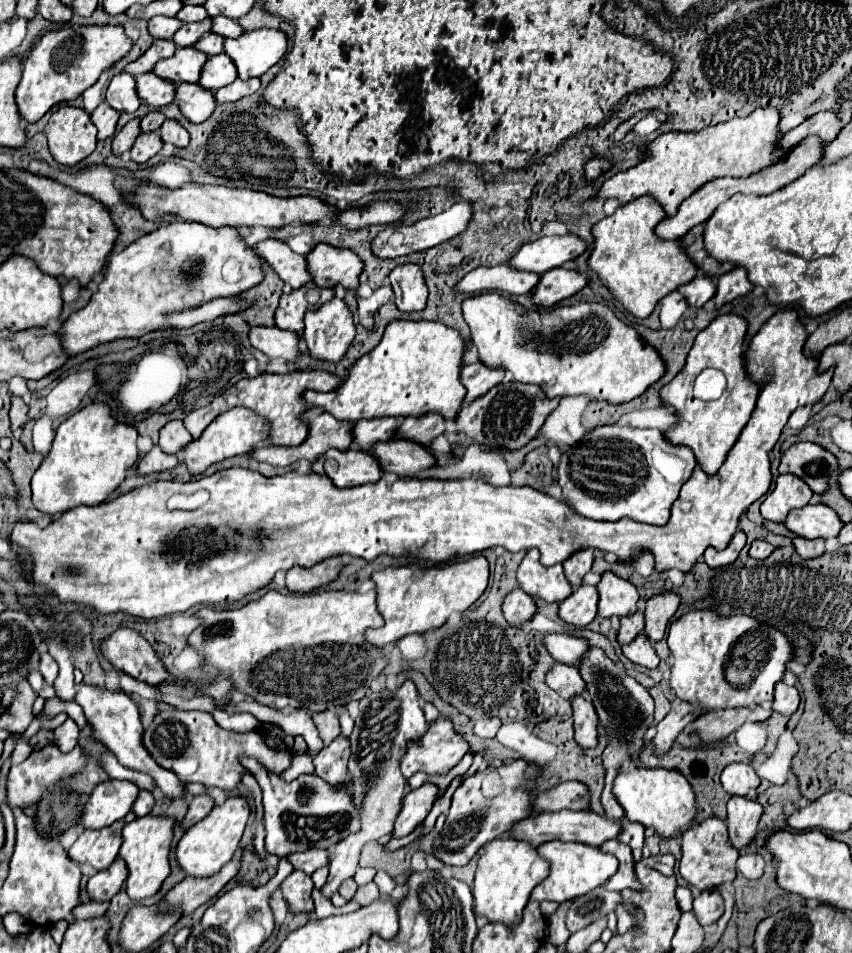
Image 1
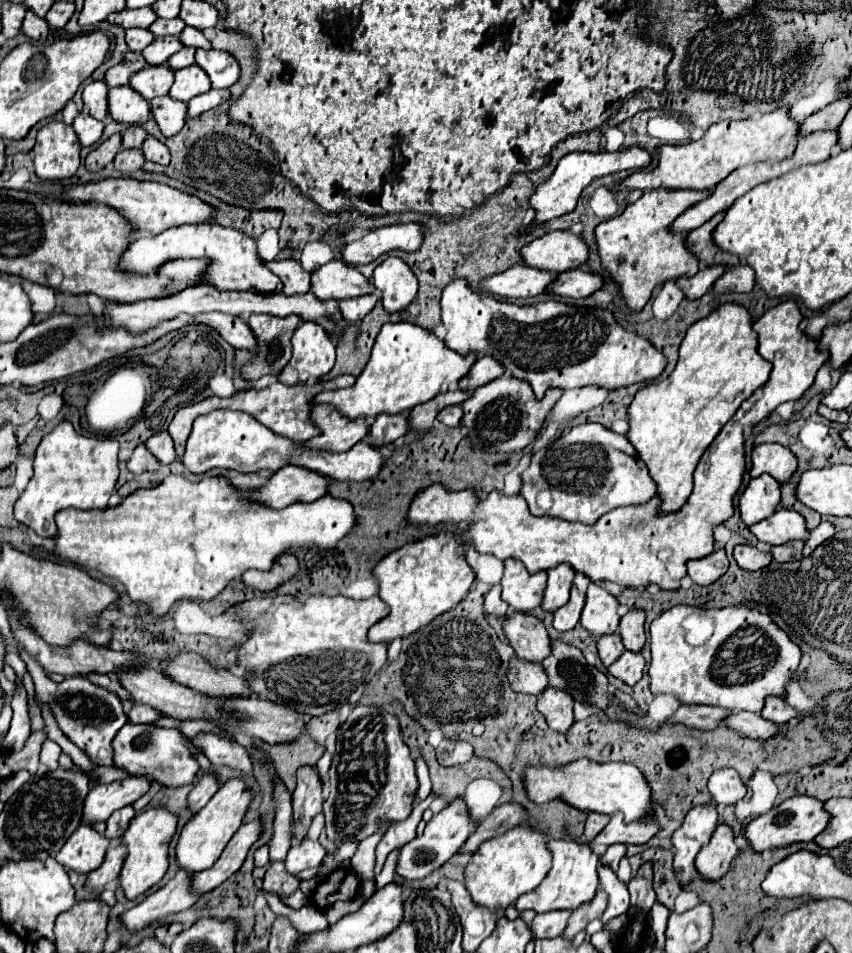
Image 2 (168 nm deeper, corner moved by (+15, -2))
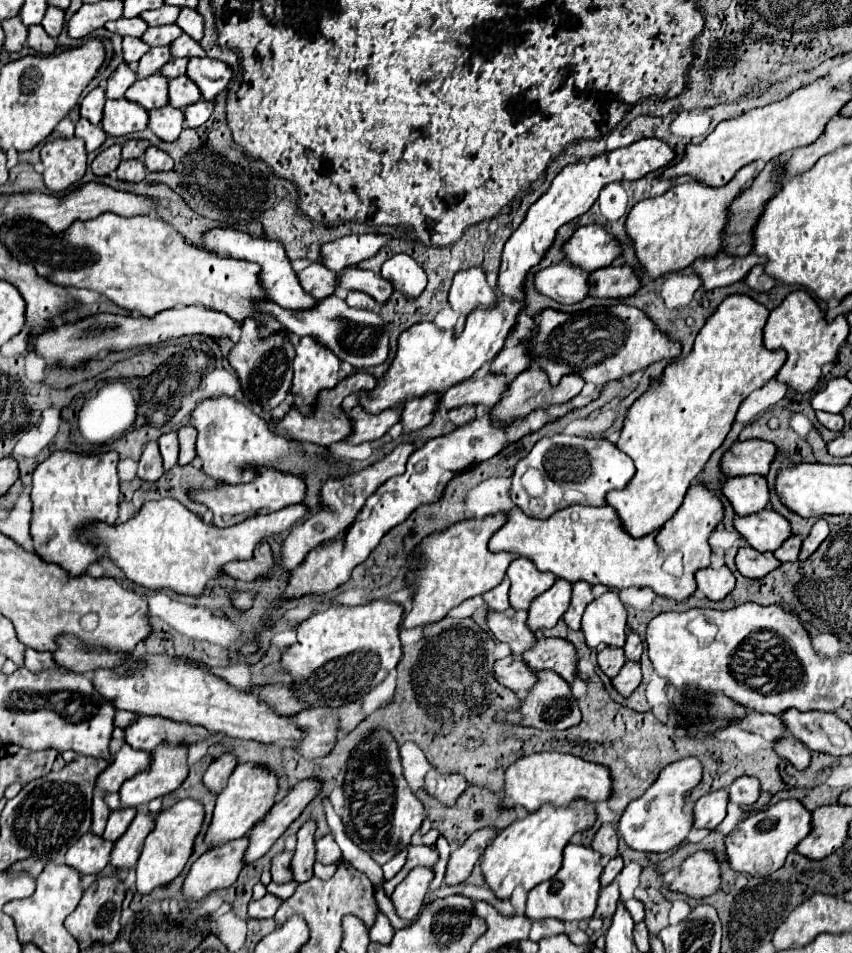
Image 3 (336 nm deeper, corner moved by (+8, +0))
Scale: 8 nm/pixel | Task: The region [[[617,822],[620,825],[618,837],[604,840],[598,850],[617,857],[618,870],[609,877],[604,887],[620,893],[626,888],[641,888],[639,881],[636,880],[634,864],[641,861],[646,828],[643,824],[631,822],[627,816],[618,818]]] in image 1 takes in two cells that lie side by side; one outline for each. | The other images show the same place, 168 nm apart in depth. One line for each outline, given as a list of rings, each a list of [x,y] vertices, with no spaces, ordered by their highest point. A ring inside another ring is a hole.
[[[627,816],[618,818],[617,822],[619,822],[620,825],[618,840],[630,846],[635,863],[641,861],[641,852],[643,851],[646,839],[644,835],[646,828],[643,824],[631,822]]]
[[[618,837],[604,840],[599,845],[598,850],[612,854],[617,857],[618,870],[609,877],[609,880],[605,883],[604,887],[607,890],[615,890],[615,892],[621,892],[626,888],[640,889],[640,883],[636,880],[634,864],[635,861],[632,856],[632,851],[629,845],[624,844],[618,840]]]

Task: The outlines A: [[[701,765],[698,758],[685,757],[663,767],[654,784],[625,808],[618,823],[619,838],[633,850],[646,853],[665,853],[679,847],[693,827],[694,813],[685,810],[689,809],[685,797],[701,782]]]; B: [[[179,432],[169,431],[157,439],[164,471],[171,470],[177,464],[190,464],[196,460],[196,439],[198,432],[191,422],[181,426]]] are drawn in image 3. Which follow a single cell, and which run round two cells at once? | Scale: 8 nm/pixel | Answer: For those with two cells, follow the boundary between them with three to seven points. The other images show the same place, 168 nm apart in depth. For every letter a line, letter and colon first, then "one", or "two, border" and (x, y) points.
A: one
B: two, border (178, 433), (178, 448), (178, 463)

